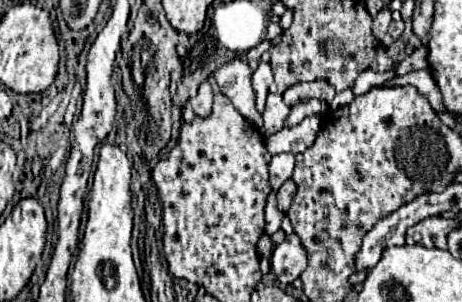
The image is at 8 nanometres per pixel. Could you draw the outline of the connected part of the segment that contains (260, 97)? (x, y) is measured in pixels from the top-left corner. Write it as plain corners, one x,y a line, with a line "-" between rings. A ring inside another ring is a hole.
259,64
259,68
253,72
253,90
255,90
256,108
260,114
265,109
265,102
269,94
269,84
273,82
273,74
269,64

